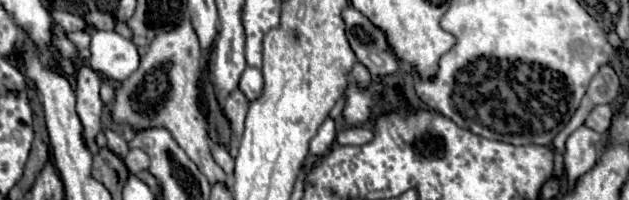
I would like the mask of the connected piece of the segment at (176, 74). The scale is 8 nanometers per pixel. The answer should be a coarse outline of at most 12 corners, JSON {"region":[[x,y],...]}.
{"region":[[157,34],[113,118],[165,126],[209,184],[227,184],[197,104],[201,46]]}

